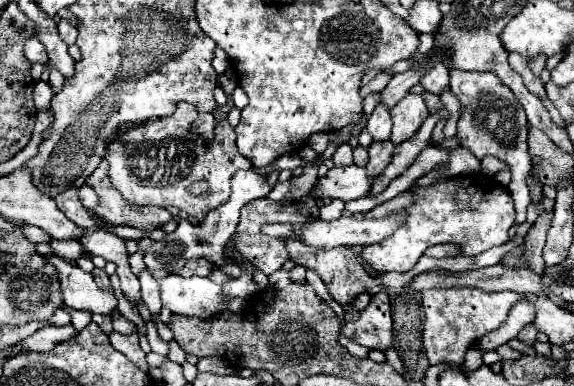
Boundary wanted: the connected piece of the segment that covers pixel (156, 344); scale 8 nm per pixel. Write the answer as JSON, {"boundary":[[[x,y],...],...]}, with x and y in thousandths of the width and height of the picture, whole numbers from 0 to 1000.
{"boundary":[[[258,834],[254,850],[258,850],[258,865],[254,865],[254,870],[258,870],[258,886],[261,886],[265,912],[289,922],[289,917],[293,917],[293,891],[279,881],[279,870],[275,870],[275,860],[272,860],[272,850],[268,850],[268,834]]]}

